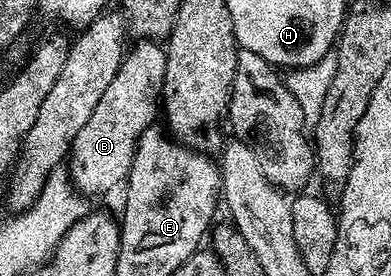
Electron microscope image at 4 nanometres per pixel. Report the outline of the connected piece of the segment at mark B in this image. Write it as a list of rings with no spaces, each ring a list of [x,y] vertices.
[[[141,40],[136,45],[126,53],[115,80],[107,84],[107,92],[103,92],[99,104],[95,104],[95,112],[91,112],[69,150],[69,180],[74,190],[82,195],[105,194],[112,186],[120,187],[129,176],[139,136],[158,121],[165,75],[165,46],[153,40]]]

